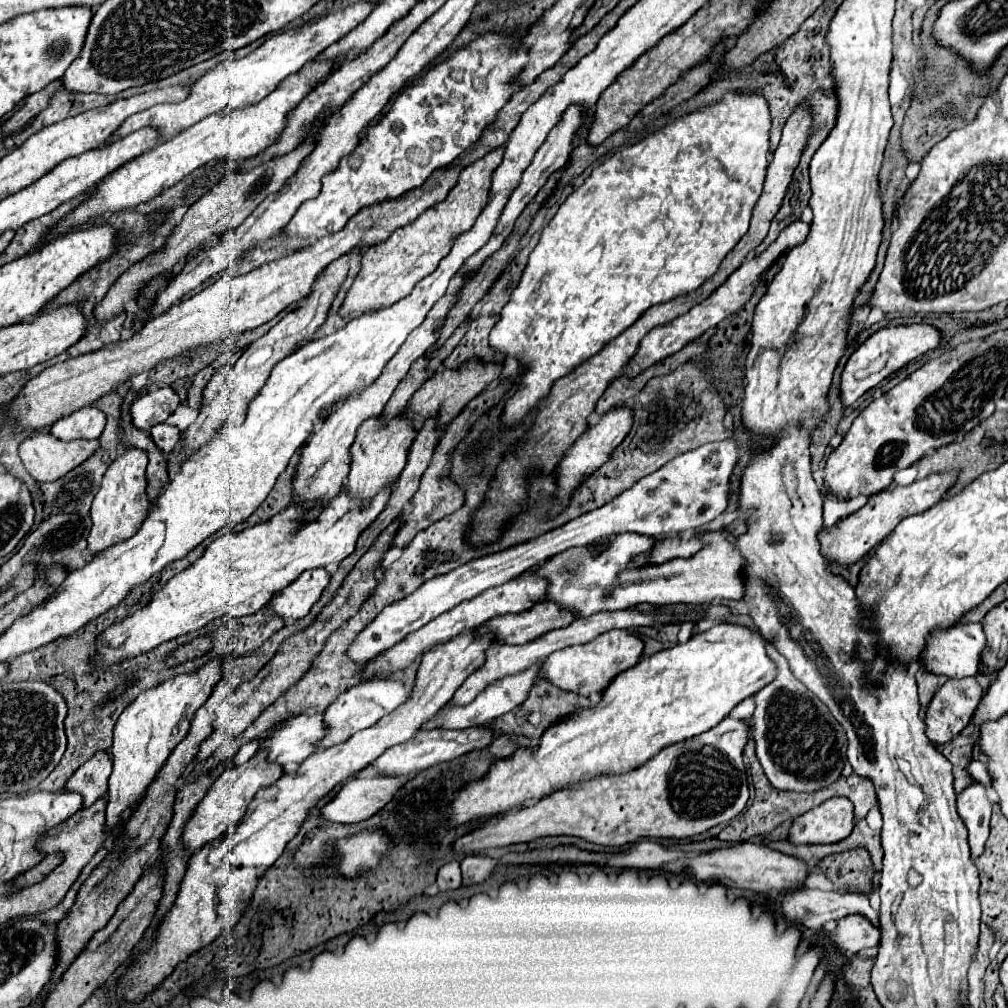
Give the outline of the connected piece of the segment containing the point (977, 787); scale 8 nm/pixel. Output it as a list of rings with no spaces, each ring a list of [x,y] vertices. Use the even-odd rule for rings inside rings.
[[[975,782],[967,786],[957,796],[957,812],[969,830],[969,846],[971,858],[979,858],[985,850],[985,842],[989,838],[989,818],[991,818],[991,802],[987,798],[985,786]]]

